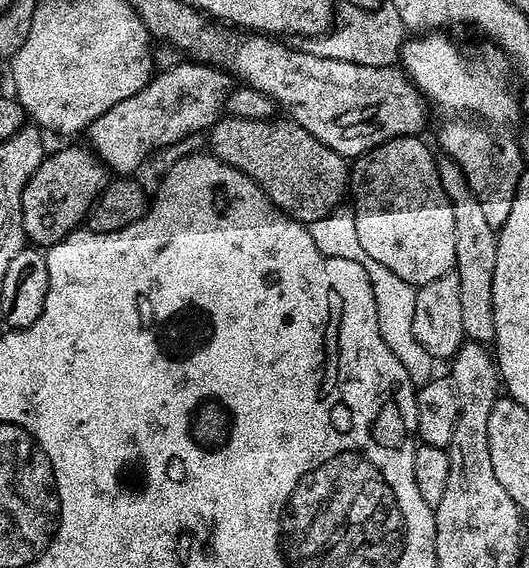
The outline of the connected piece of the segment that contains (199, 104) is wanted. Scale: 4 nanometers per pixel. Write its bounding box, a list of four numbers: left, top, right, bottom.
[86,62,234,174]

